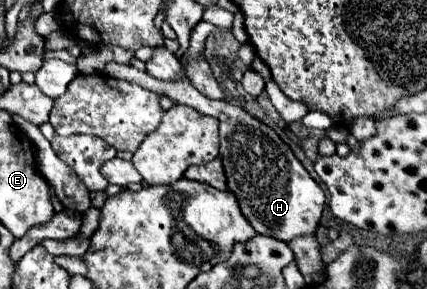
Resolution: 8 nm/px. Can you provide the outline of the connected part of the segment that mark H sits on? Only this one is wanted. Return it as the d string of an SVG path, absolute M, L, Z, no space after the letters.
M199 22L191 30L191 40L189 48L183 52L181 68L183 68L183 78L177 80L157 80L145 70L137 70L127 64L115 64L109 62L105 66L105 74L111 78L121 78L127 82L133 82L137 86L143 86L145 90L151 90L159 96L167 96L175 104L185 104L191 106L203 114L215 116L219 120L219 136L221 136L221 162L225 168L227 176L227 186L235 194L241 214L247 218L247 222L255 228L257 234L261 236L271 236L281 242L291 242L297 236L313 236L319 218L323 212L325 204L325 194L319 188L319 184L309 176L309 172L303 168L303 164L295 158L293 150L279 138L279 134L245 112L241 106L223 102L223 100L211 100L203 96L199 90L193 88L191 80L185 74L185 64L193 60L203 60L203 50L205 50L205 38L217 30L209 22Z

